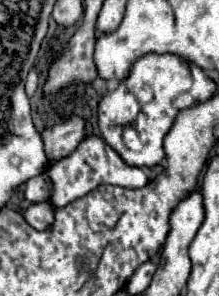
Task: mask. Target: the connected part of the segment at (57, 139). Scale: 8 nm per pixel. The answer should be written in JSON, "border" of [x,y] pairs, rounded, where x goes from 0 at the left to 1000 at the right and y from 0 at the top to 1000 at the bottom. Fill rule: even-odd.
{"border":[[[329,392],[311,405],[201,432],[192,473],[201,473],[219,541],[292,534],[356,493],[374,466],[384,466],[384,399],[356,392]]]}

